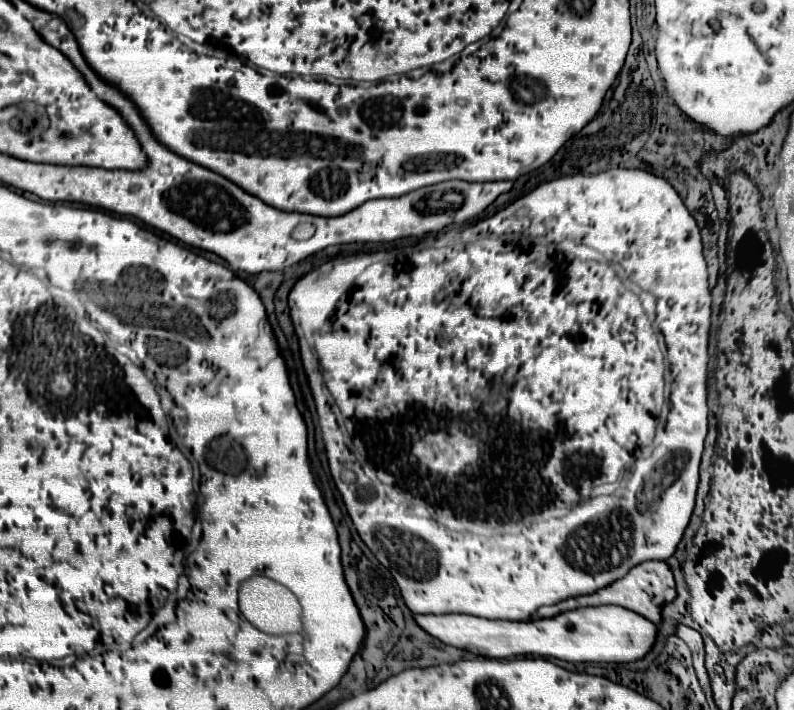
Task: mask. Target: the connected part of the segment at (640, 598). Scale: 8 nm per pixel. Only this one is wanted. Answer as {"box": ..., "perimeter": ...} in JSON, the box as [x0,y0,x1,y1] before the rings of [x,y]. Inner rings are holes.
{"box":[533,561,675,623],"perimeter":[[[647,561],[647,563],[641,563],[637,567],[633,567],[623,579],[619,579],[617,583],[613,583],[611,587],[605,587],[593,595],[583,595],[583,597],[575,597],[575,599],[567,599],[567,601],[561,601],[557,605],[551,605],[551,607],[541,607],[533,619],[539,619],[539,617],[553,617],[557,613],[563,613],[563,611],[569,611],[569,609],[579,609],[579,607],[597,607],[597,605],[621,605],[629,611],[635,611],[639,615],[643,615],[645,619],[657,623],[659,621],[659,613],[661,613],[661,607],[665,603],[671,603],[675,599],[675,581],[673,581],[673,573],[669,569],[669,565],[665,561]]]}

